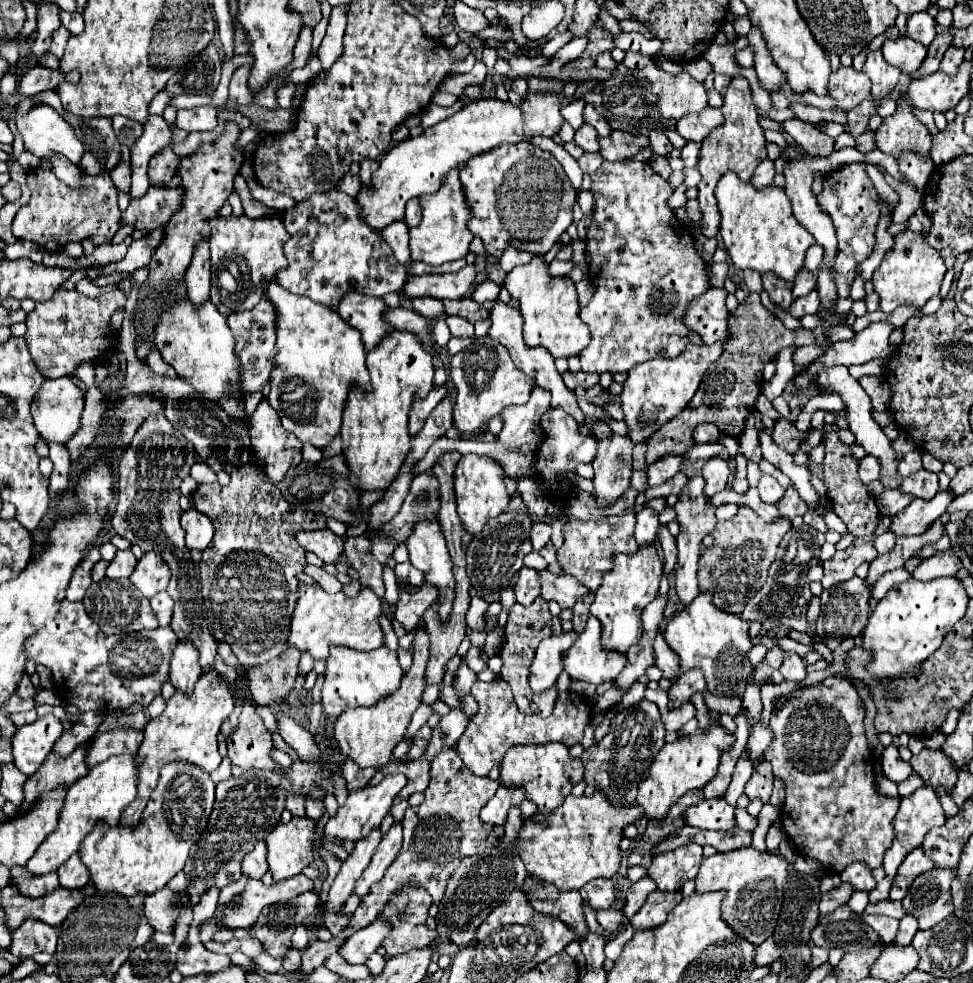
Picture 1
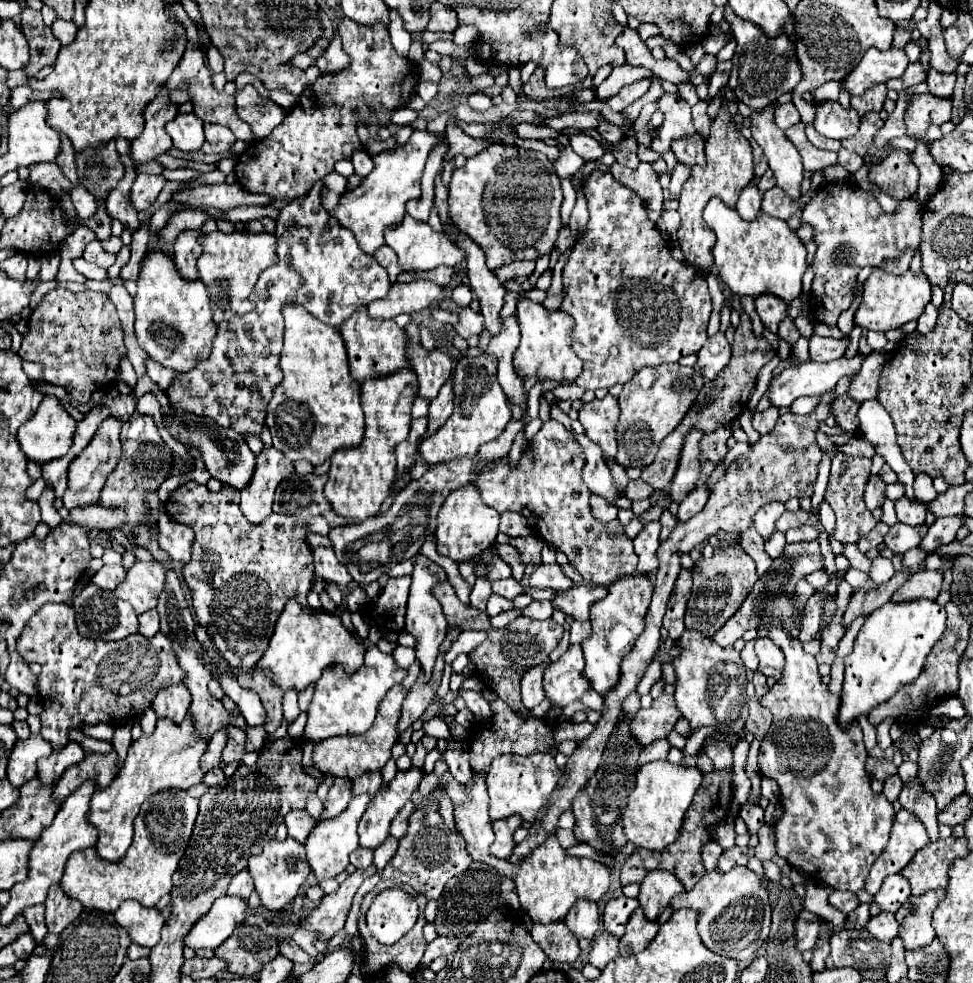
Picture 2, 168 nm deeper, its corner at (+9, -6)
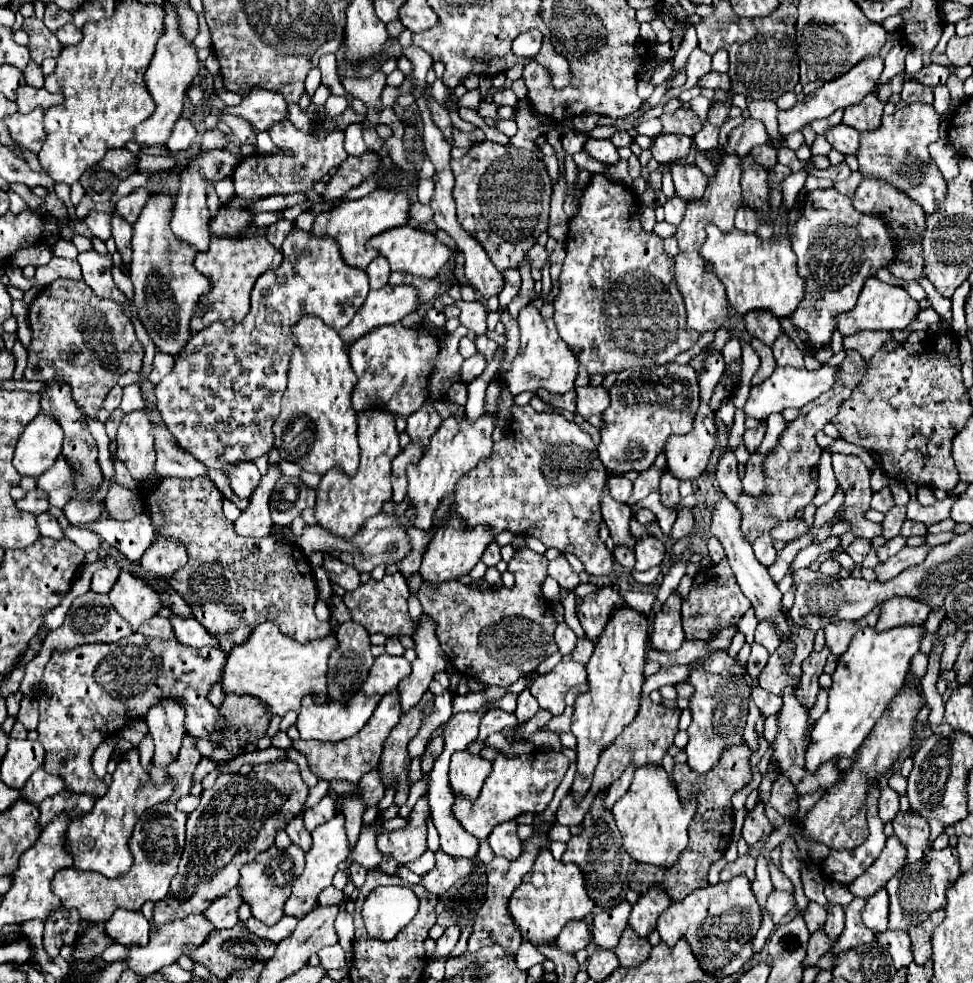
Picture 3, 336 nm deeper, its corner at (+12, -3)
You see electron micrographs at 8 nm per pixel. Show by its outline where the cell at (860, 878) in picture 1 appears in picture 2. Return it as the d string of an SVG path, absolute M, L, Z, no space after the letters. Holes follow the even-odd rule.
M833 891L829 895L829 903L843 913L851 913L855 907L859 907L859 899L853 891Z

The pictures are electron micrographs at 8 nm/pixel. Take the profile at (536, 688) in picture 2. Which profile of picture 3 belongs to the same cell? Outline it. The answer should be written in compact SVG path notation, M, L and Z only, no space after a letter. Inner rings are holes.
M522 692L520 696L518 696L518 706L516 706L516 712L514 712L514 716L518 718L518 724L524 724L524 722L528 722L536 712L538 712L538 702L534 700L534 696L530 694L530 692Z

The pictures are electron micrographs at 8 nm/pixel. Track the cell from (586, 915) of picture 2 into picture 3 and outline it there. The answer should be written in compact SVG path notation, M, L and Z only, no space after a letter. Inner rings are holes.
M584 920L564 926L564 930L560 932L560 936L556 940L556 946L568 954L576 954L578 950L586 948L588 944L590 944L590 932L588 932L588 924Z

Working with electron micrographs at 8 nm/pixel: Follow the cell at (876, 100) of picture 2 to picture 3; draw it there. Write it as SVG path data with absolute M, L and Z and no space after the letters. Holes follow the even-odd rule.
M872 92L860 104L844 110L842 124L852 126L858 132L876 130L876 128L880 128L880 122L882 122L882 108L884 108L884 104L880 104L876 92Z

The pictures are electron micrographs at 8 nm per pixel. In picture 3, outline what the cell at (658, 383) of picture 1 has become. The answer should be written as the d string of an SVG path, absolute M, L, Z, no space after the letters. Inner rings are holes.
M664 364L652 368L628 368L616 376L610 388L610 406L604 410L598 458L612 474L650 468L672 434L688 434L698 410L698 378L692 366Z

